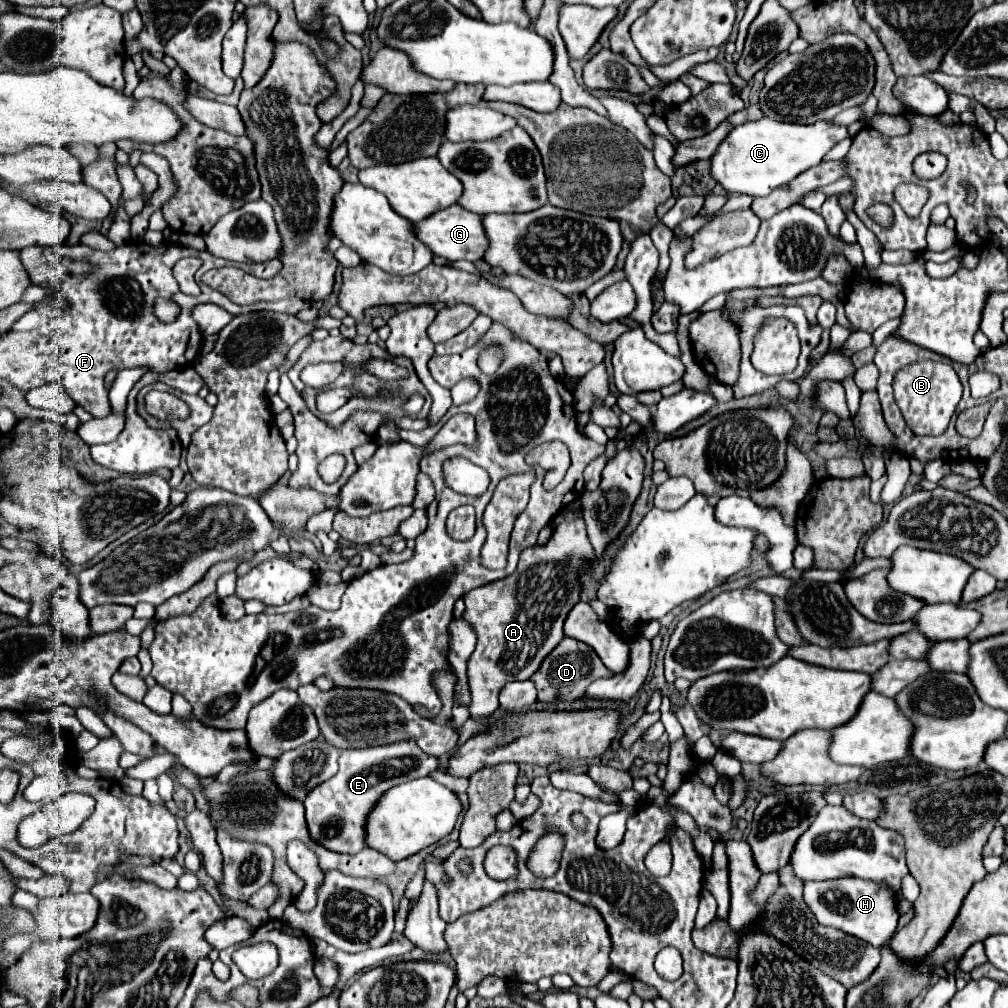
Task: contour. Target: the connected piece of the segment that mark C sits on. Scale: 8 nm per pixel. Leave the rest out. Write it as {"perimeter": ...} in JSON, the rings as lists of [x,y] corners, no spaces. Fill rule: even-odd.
{"perimeter":[[[764,116],[756,122],[734,126],[728,132],[726,140],[722,140],[716,154],[710,160],[710,176],[718,184],[722,184],[724,190],[730,194],[768,196],[774,188],[788,184],[800,172],[820,164],[824,154],[848,136],[850,134],[846,126],[834,126],[828,122],[800,126],[776,122]]]}

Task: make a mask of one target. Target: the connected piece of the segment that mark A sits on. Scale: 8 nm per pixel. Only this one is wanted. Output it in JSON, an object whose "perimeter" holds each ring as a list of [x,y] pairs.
{"perimeter":[[[584,520],[556,526],[544,546],[526,548],[512,576],[474,588],[464,596],[464,618],[474,624],[478,642],[468,660],[468,684],[472,692],[470,716],[482,722],[498,708],[498,694],[506,682],[528,680],[540,662],[564,638],[562,624],[570,608],[578,602],[578,570],[584,560],[594,560],[594,550],[586,536]]]}

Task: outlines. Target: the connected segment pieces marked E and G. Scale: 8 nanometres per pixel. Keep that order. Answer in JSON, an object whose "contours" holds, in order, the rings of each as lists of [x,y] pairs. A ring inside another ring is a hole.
{"contours":[[[[414,742],[362,748],[362,750],[342,750],[338,774],[332,776],[332,780],[320,784],[320,788],[314,788],[304,800],[310,838],[330,852],[356,854],[358,850],[364,848],[364,824],[372,804],[376,804],[376,800],[388,788],[414,778],[428,776],[436,768],[438,760],[434,756],[424,756]],[[384,762],[394,762],[396,770],[386,774],[382,770]]],[[[454,204],[448,208],[442,208],[440,212],[434,212],[434,216],[428,216],[416,224],[412,224],[416,228],[416,238],[422,244],[428,244],[428,248],[436,254],[442,256],[446,260],[470,260],[476,262],[482,258],[484,248],[486,248],[486,236],[480,224],[480,216],[474,212],[464,210],[462,206]]]]}

